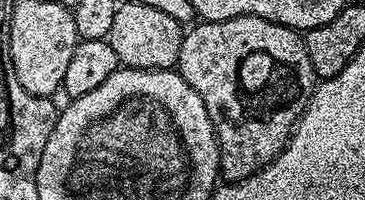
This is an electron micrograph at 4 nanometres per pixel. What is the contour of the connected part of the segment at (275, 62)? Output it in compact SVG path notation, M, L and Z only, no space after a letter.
M239 16L229 20L210 20L189 27L184 34L182 50L178 50L175 71L179 72L180 77L190 86L194 86L194 90L198 90L198 98L202 98L202 102L210 114L210 122L216 131L216 140L220 143L220 176L228 182L250 178L256 172L264 169L270 162L274 162L274 158L278 158L280 151L288 145L288 140L292 137L292 132L296 129L297 122L300 121L300 115L306 110L306 106L312 97L312 91L316 89L318 83L316 72L310 66L310 54L304 45L303 35L295 28L287 28L257 16Z

